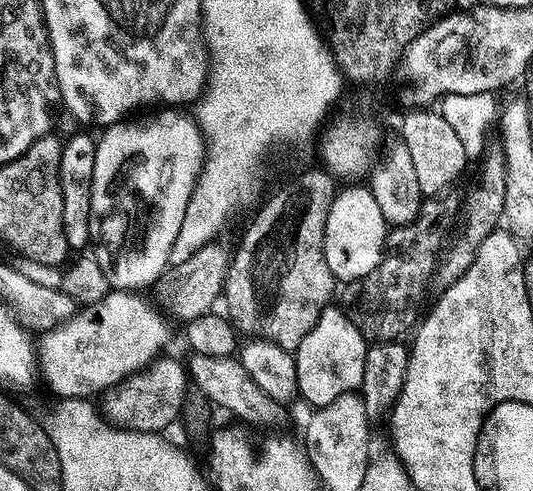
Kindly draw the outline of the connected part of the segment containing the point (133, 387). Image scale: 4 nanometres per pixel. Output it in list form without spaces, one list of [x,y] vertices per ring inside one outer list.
[[[158,358],[141,372],[121,380],[105,393],[106,401],[100,404],[101,411],[111,424],[128,428],[132,432],[165,433],[170,423],[177,421],[182,414],[182,407],[188,399],[188,372],[178,360]]]

